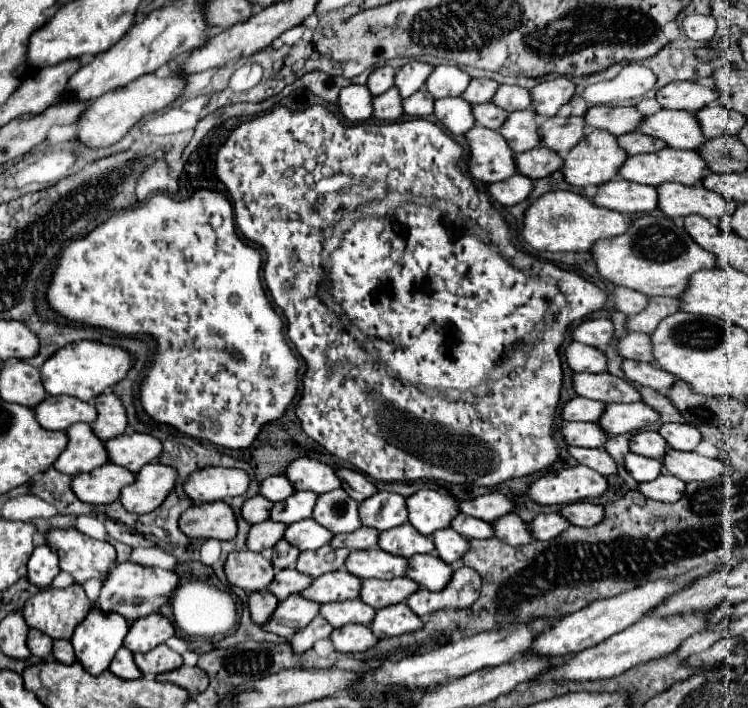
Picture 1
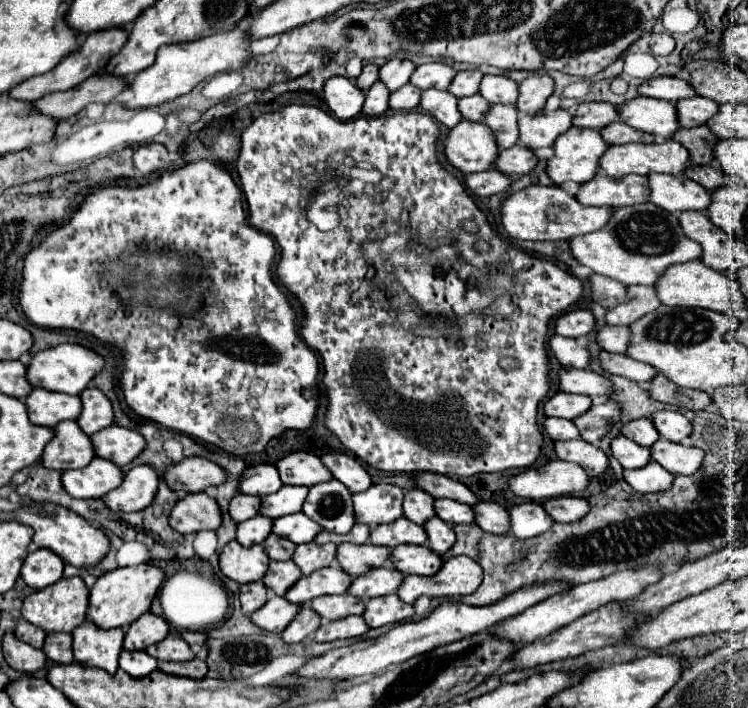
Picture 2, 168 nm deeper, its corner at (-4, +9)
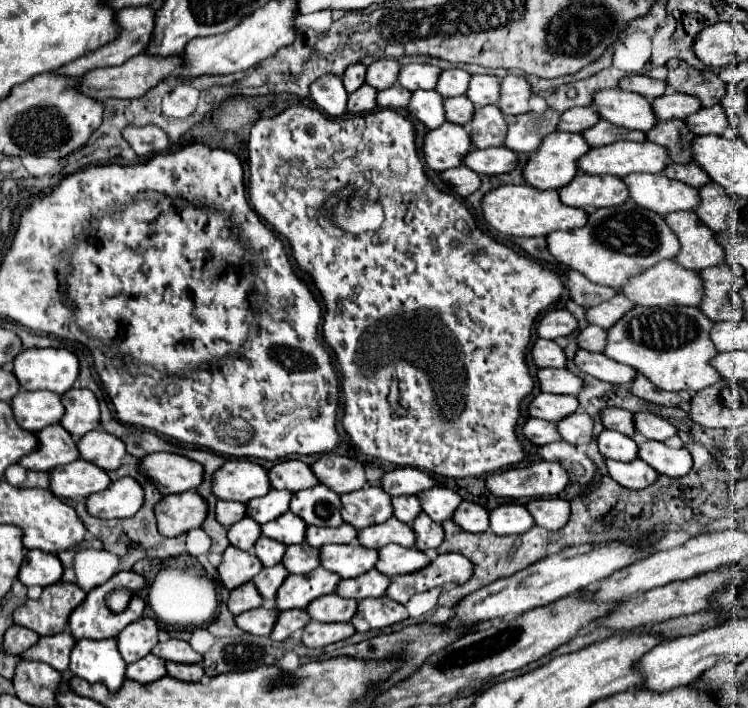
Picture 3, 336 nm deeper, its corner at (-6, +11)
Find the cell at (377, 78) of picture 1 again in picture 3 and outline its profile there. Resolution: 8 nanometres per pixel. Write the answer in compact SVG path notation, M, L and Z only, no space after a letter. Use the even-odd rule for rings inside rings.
M351 64L345 68L341 80L343 80L343 86L347 92L355 92L363 82L365 82L365 66L363 64Z

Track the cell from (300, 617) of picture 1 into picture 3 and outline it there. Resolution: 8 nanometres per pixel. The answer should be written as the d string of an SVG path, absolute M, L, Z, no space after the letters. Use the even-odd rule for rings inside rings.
M255 608L255 610L247 610L239 616L235 616L235 624L247 632L247 634L255 634L255 636L269 636L271 628L277 620L277 610L265 610L265 608Z

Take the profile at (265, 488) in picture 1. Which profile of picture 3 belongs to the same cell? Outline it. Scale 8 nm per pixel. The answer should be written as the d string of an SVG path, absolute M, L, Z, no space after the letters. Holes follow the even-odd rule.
M227 460L211 480L211 492L221 498L241 498L237 502L249 502L269 492L267 470L251 460Z

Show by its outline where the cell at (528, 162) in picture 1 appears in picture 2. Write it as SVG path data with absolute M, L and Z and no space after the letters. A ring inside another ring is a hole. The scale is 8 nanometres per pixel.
M515 144L507 150L501 150L495 166L497 166L497 170L501 170L509 176L523 176L523 174L529 174L537 166L537 156L527 146Z

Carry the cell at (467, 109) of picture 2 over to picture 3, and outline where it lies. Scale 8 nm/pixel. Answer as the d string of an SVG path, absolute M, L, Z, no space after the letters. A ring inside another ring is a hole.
M467 96L447 98L445 100L445 116L447 116L447 122L465 126L465 124L471 122L473 112L475 112L475 108L473 108L473 104L471 104L471 100Z

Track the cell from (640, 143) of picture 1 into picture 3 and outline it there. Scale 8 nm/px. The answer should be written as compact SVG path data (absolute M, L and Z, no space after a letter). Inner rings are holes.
M599 120L595 126L591 126L587 132L583 132L583 138L587 140L587 144L591 148L597 146L605 146L617 140L631 140L631 142L643 142L645 140L645 132L639 130L623 130L619 126L609 124L607 120Z

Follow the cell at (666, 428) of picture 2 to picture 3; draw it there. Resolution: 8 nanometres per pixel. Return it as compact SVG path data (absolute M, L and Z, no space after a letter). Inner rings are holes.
M639 412L639 414L633 414L633 420L635 420L635 430L637 434L641 434L643 438L647 440L667 440L671 436L677 434L677 428L667 422L665 418L659 418L651 412Z

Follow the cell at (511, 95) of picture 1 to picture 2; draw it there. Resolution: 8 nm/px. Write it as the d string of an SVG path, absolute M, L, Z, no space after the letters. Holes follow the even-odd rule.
M485 76L479 94L491 104L513 104L517 102L517 82L507 76Z

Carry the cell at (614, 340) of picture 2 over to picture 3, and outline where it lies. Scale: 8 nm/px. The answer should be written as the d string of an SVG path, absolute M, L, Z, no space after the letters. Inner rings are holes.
M587 326L577 334L577 346L591 352L603 352L605 348L605 330L597 326Z

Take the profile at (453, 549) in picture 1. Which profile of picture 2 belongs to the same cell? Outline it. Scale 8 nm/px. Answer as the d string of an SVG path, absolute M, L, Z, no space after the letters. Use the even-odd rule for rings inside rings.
M435 516L435 518L427 520L423 528L429 536L429 548L433 552L447 552L447 550L453 548L457 536L453 534L453 528L447 522L443 522L441 518Z

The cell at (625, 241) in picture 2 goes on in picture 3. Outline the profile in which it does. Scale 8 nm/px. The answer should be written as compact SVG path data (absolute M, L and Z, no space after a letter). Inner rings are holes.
M627 200L617 208L611 206L591 212L583 228L551 232L547 236L547 250L557 262L581 272L591 282L617 290L627 284L631 276L665 258L675 258L679 252L679 240L659 214L639 208L633 200Z

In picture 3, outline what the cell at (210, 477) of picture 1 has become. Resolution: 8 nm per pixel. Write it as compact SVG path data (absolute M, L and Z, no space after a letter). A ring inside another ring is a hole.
M169 452L147 454L139 460L139 472L145 472L159 486L161 494L195 490L203 478L203 468L197 462Z

